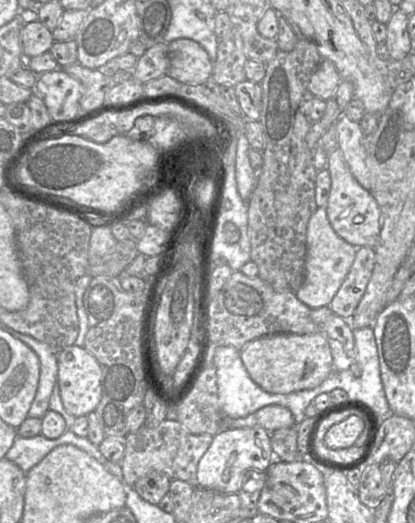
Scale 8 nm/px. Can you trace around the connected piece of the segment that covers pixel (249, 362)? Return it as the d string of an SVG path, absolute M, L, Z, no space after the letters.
M319 331L298 335L276 333L247 342L240 358L251 379L270 394L289 394L319 386L330 374L332 354L327 336Z

